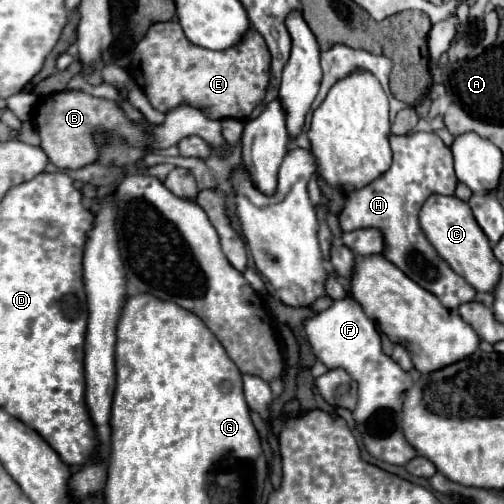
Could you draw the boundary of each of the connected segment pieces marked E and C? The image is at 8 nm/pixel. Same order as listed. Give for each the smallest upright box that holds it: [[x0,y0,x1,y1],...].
[[130,19,270,119],[420,195,500,293]]

